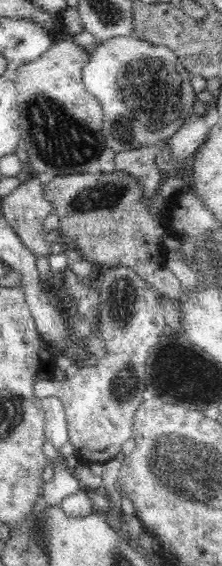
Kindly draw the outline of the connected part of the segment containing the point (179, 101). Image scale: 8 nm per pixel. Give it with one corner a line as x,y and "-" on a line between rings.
118,36
99,42
90,49
89,60
82,70
82,76
86,90
104,108
103,132
107,146
115,154
169,140
191,117
190,112
193,112
197,102
197,93
190,80
186,80
189,76
188,70
184,68
178,55
165,46
156,46
137,37

